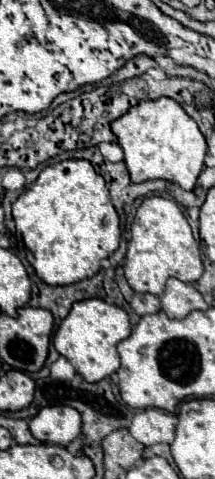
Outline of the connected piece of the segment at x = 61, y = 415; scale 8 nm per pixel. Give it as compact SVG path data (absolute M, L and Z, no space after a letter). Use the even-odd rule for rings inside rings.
M46 406L30 420L30 432L40 442L66 446L80 436L82 420L70 406Z

